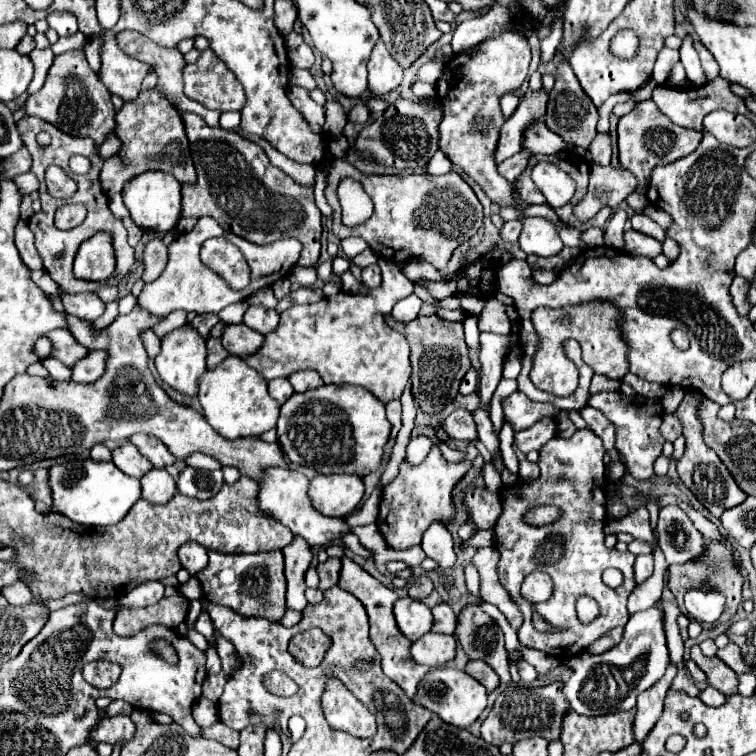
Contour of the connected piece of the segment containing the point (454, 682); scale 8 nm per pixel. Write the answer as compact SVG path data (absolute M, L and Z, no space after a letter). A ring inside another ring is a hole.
M436 668L430 670L418 684L416 702L428 708L430 712L438 714L446 724L468 728L486 708L486 688L478 680L472 680L472 676L468 676L464 670Z

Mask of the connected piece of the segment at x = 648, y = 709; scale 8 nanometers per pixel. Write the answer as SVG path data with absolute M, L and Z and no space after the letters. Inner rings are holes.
M670 664L666 670L666 676L660 678L652 688L644 690L638 696L638 714L636 714L636 724L634 724L638 742L642 742L644 734L648 734L654 728L656 720L660 718L664 698L666 698L666 692L668 692L674 676L676 676L676 668Z

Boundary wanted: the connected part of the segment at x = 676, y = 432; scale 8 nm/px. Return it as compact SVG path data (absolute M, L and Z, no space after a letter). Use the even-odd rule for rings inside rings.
M666 414L666 416L664 416L662 432L664 432L664 438L670 440L670 442L674 442L674 440L682 434L682 422L678 420L676 414Z

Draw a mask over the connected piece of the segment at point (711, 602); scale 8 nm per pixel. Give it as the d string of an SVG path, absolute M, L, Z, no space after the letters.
M690 590L684 596L684 606L688 614L704 624L714 624L720 614L724 612L726 598L720 592L704 592L704 590Z

